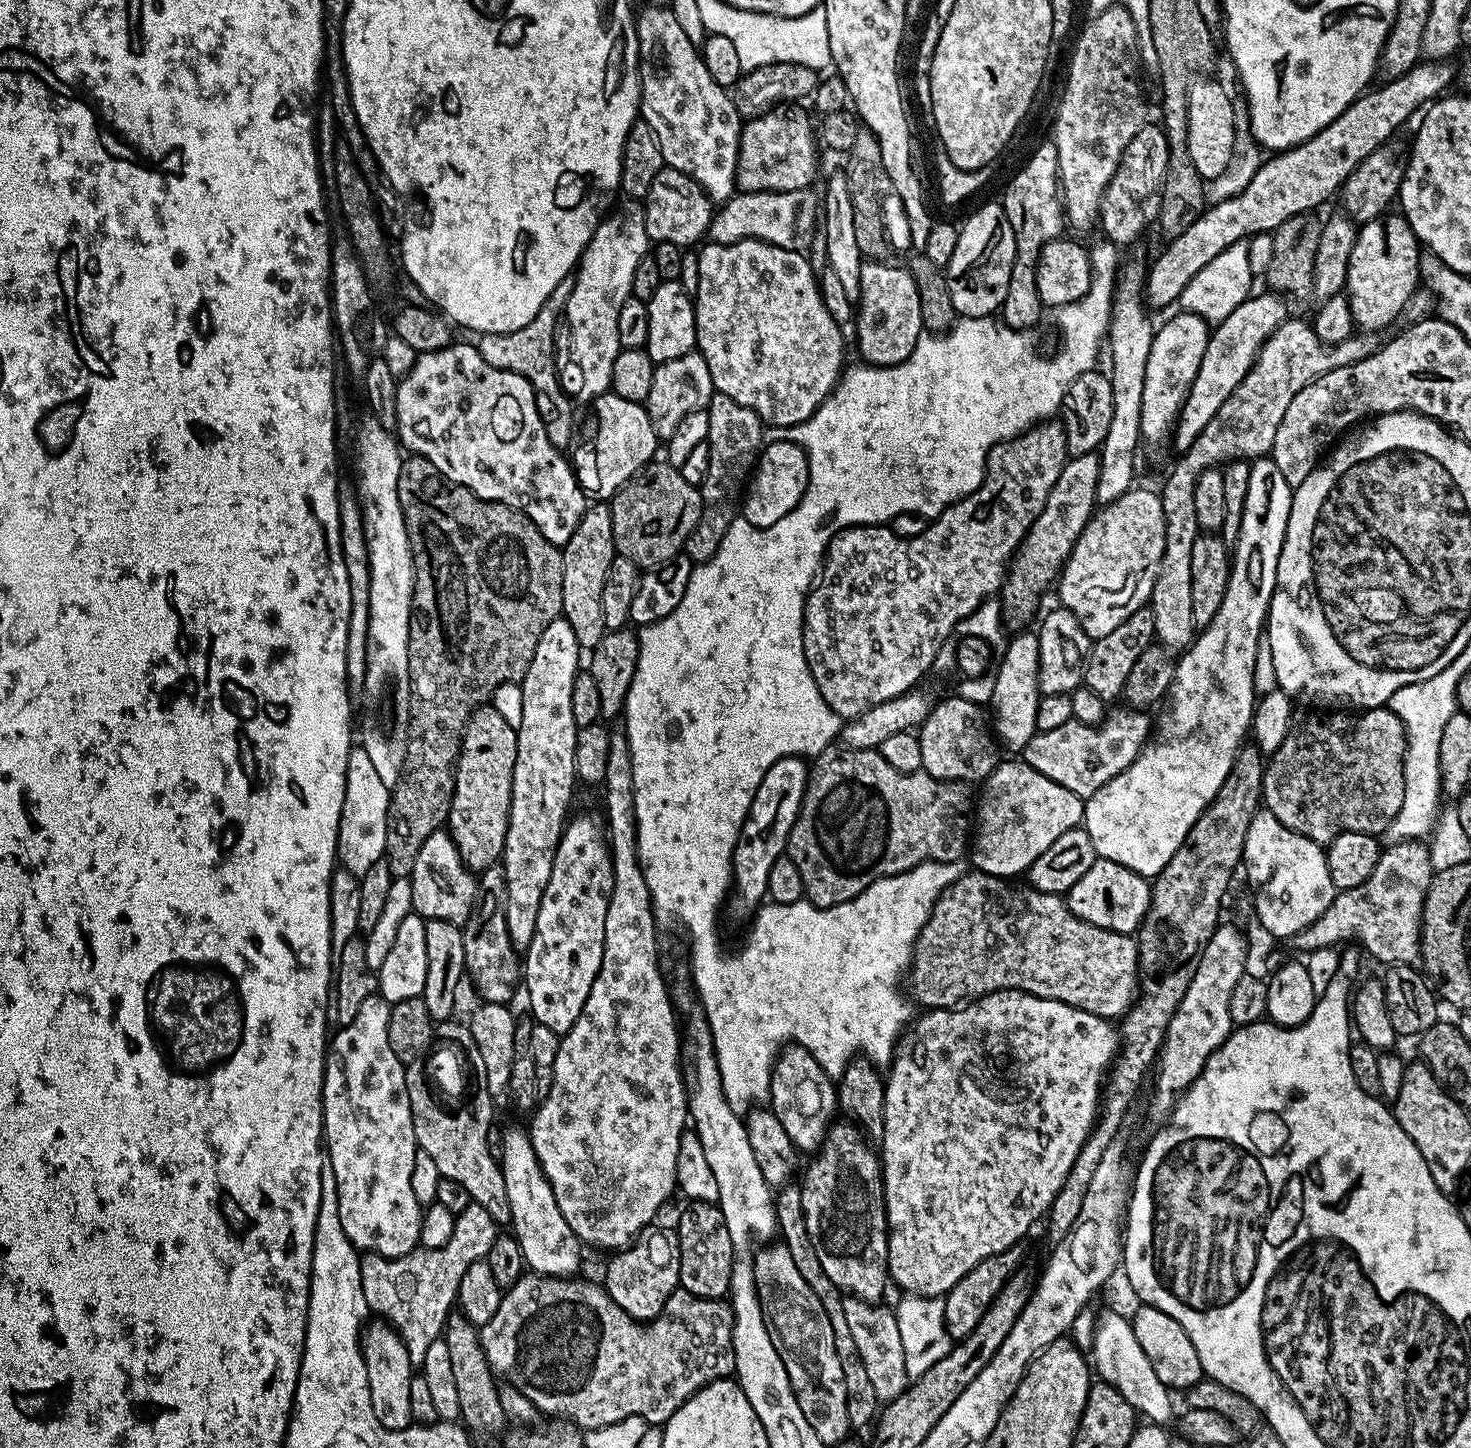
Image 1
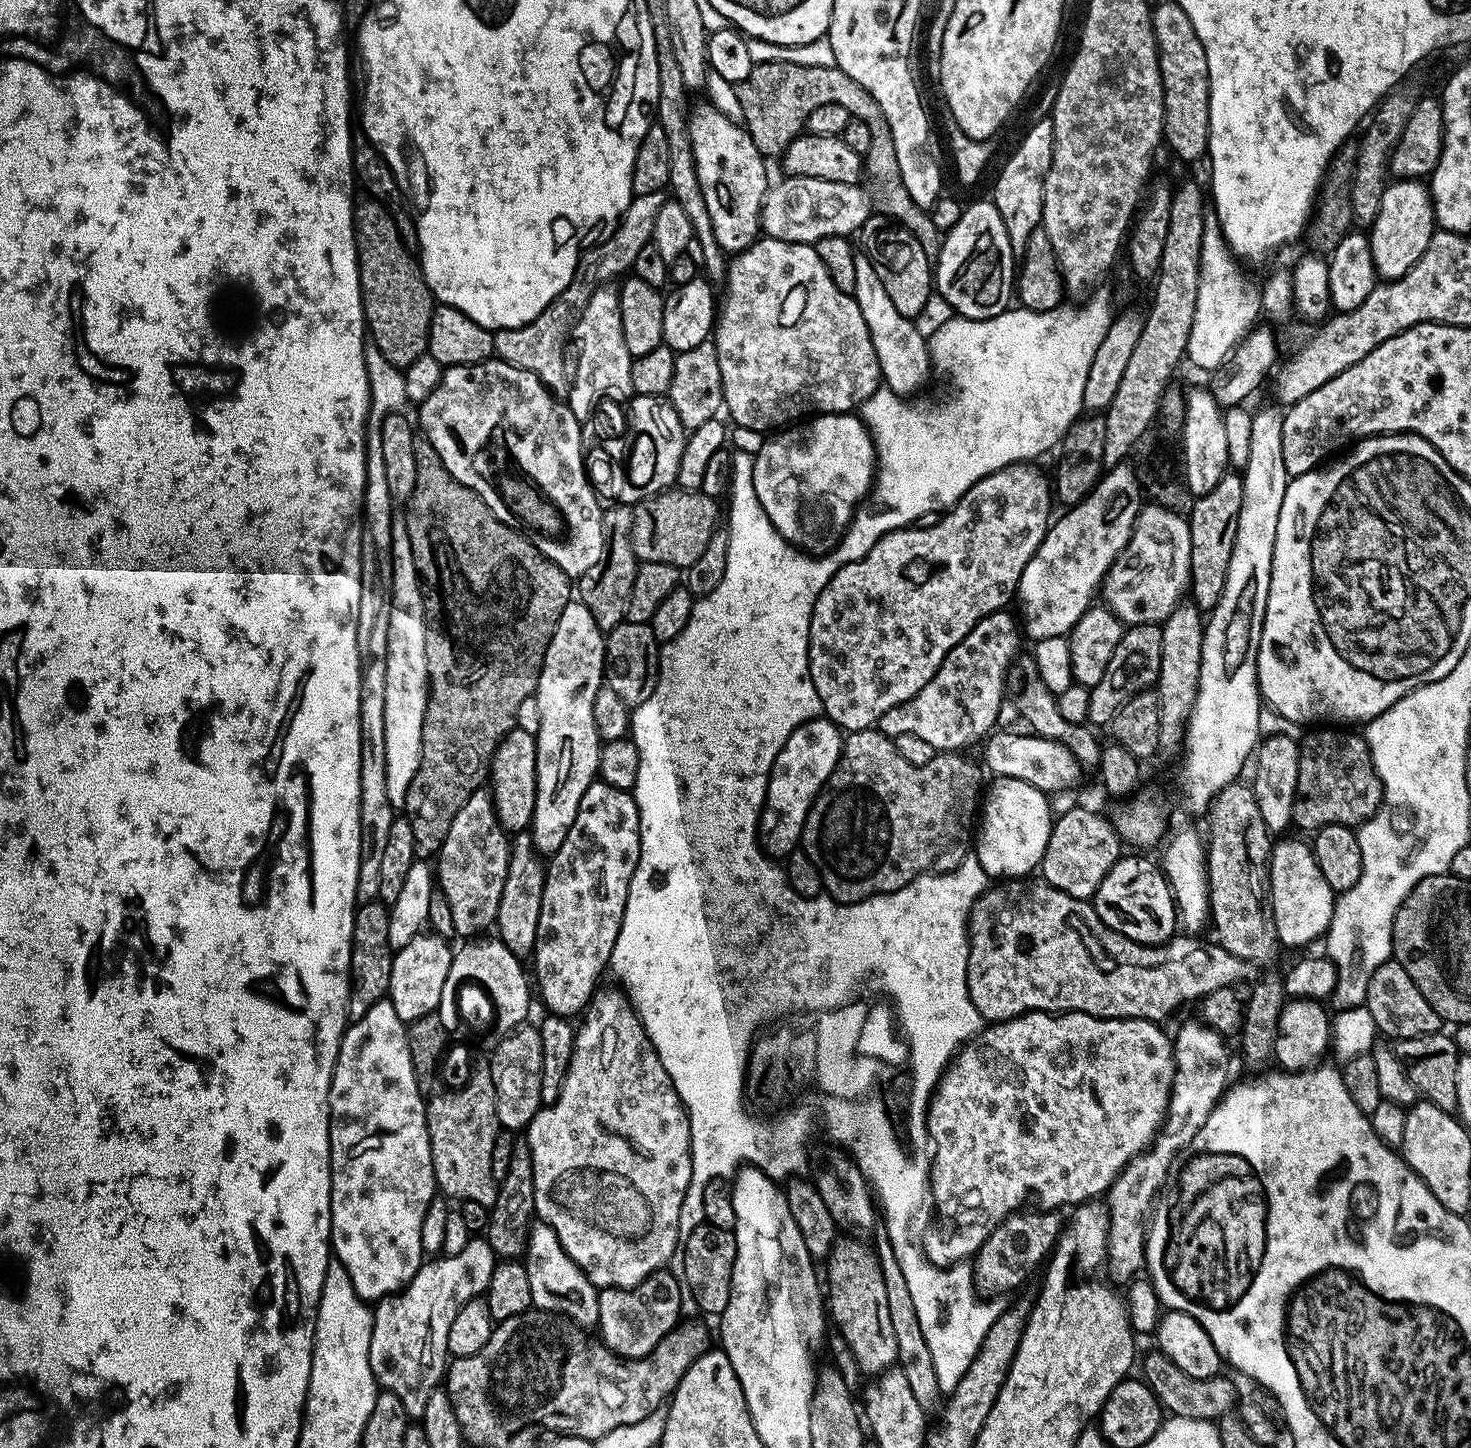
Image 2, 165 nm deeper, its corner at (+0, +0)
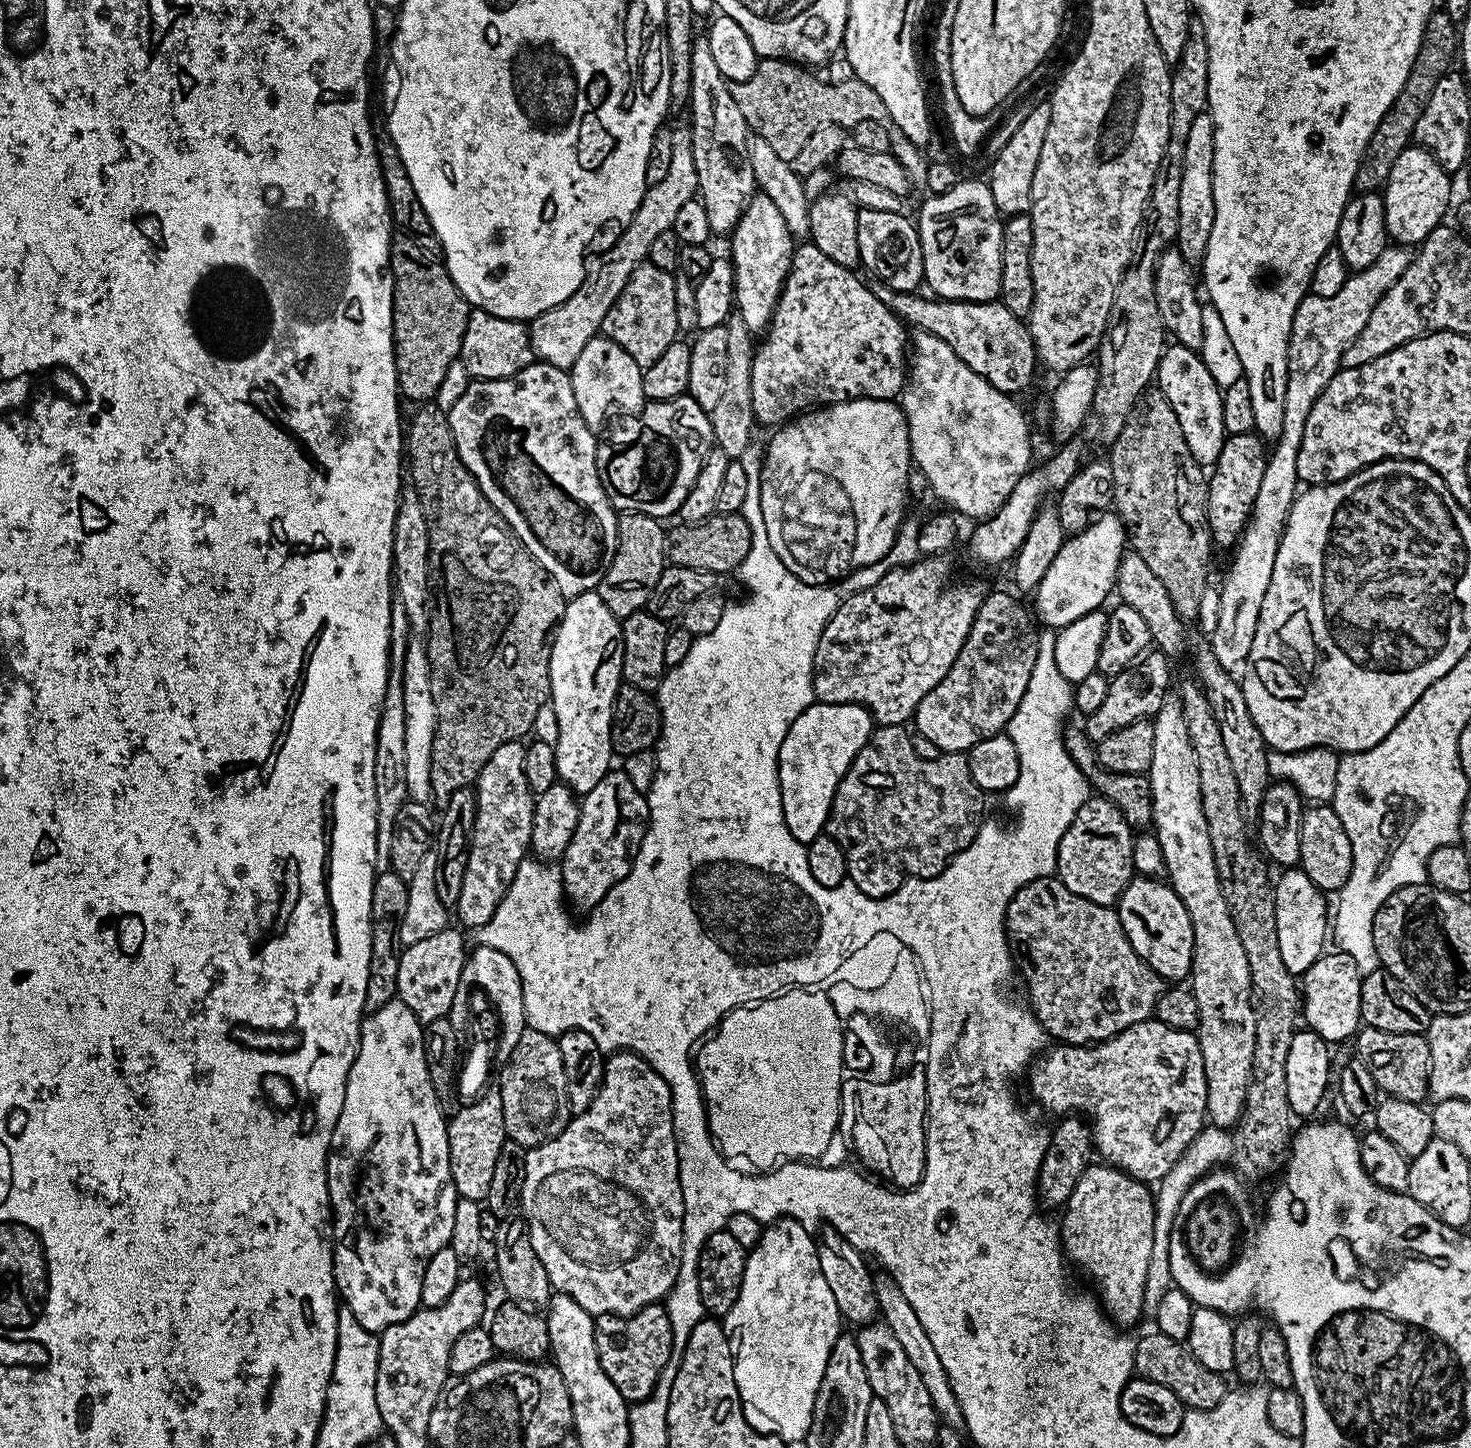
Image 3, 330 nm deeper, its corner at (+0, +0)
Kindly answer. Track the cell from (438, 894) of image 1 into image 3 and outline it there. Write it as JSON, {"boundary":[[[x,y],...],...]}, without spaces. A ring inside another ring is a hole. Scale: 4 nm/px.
{"boundary":[[[518,740],[498,746],[476,779],[476,817],[472,836],[468,839],[462,894],[458,894],[454,909],[455,919],[457,916],[465,929],[479,930],[494,918],[494,910],[498,910],[505,890],[514,882],[518,866],[529,855],[536,801],[530,782],[526,782],[527,753],[527,747]]]}

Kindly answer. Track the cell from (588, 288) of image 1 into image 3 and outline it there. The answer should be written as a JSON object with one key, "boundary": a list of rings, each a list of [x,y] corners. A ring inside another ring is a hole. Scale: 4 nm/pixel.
{"boundary":[[[598,334],[578,354],[578,362],[570,369],[572,385],[574,386],[574,402],[578,402],[578,410],[595,433],[601,431],[604,423],[609,423],[611,412],[620,414],[636,414],[643,409],[646,401],[642,394],[642,369],[618,342],[608,340],[603,334]],[[632,412],[632,413],[628,413]],[[608,420],[608,421],[607,421]]]}

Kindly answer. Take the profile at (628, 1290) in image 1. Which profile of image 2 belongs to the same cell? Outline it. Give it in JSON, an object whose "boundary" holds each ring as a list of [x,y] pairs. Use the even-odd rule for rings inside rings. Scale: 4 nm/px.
{"boundary":[[[669,1270],[651,1272],[633,1288],[601,1288],[598,1298],[599,1339],[615,1356],[640,1360],[648,1356],[682,1320],[681,1281]]]}

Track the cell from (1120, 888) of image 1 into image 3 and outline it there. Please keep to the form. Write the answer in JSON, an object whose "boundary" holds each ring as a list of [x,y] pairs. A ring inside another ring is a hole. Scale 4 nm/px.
{"boundary":[[[1133,875],[1114,907],[1130,946],[1165,982],[1184,982],[1191,977],[1194,930],[1190,914],[1171,884],[1160,878]]]}

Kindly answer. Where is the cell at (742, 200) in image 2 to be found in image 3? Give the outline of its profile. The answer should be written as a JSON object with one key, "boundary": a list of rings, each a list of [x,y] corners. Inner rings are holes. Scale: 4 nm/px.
{"boundary":[[[763,194],[752,197],[742,218],[730,233],[732,239],[732,271],[736,274],[735,307],[746,326],[753,334],[760,334],[772,321],[784,280],[792,268],[794,237],[788,231],[786,221],[778,211],[778,206]]]}

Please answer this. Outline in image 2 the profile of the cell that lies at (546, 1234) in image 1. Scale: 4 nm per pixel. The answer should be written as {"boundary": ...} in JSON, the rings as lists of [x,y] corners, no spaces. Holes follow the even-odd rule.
{"boundary":[[[543,1222],[533,1223],[528,1230],[528,1250],[522,1263],[526,1266],[526,1274],[530,1277],[530,1294],[532,1308],[545,1314],[555,1314],[581,1329],[599,1325],[598,1289],[586,1278],[586,1274],[562,1250],[562,1242],[558,1242],[558,1234],[552,1227]]]}

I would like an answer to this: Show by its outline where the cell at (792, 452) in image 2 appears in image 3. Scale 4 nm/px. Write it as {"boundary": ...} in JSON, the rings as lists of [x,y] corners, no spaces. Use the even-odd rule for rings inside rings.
{"boundary":[[[847,400],[845,404],[830,404],[827,406],[817,407],[815,410],[809,410],[785,423],[783,426],[777,427],[776,432],[772,436],[772,441],[767,441],[764,450],[764,469],[760,471],[760,505],[762,506],[762,522],[766,522],[766,534],[770,538],[770,546],[774,546],[774,554],[778,554],[778,558],[782,558],[782,562],[786,566],[786,570],[790,570],[790,574],[794,574],[802,582],[807,584],[823,584],[825,586],[831,585],[833,582],[839,582],[848,575],[849,572],[855,572],[858,568],[865,568],[870,566],[874,562],[883,560],[885,554],[888,553],[891,548],[896,545],[896,536],[900,533],[900,525],[904,523],[906,519],[906,513],[904,513],[904,507],[908,504],[908,471],[913,471],[914,465],[912,462],[912,451],[910,450],[910,438],[908,437],[908,423],[904,417],[904,410],[900,407],[899,403],[891,400]],[[810,474],[818,474],[818,476],[824,476],[824,478],[830,478],[838,484],[838,488],[846,494],[848,498],[848,504],[850,508],[856,506],[856,500],[858,502],[864,502],[868,506],[868,522],[856,522],[854,520],[854,540],[852,540],[852,546],[850,546],[850,554],[846,558],[846,564],[838,570],[826,570],[830,568],[830,556],[826,556],[826,552],[830,552],[830,538],[826,538],[828,532],[824,530],[818,530],[818,528],[824,528],[824,510],[820,506],[820,502],[810,502],[808,500],[808,486],[814,490],[820,492],[820,488],[816,488],[816,484],[824,484],[822,480],[824,478],[808,478]]]}

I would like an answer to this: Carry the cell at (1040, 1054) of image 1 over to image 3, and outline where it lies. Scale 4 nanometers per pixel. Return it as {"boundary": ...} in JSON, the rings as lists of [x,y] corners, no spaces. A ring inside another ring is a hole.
{"boundary":[[[1149,1018],[1111,1036],[1109,1040],[1103,1040],[1101,1044],[1060,1042],[1052,1047],[1031,1065],[1033,1094],[1059,1114],[1073,1110],[1089,1112],[1084,1114],[1090,1117],[1094,1148],[1101,1161],[1113,1168],[1121,1168],[1136,1180],[1163,1181],[1184,1157],[1192,1139],[1199,1136],[1206,1126],[1206,1070],[1202,1066],[1199,1039],[1191,1032],[1174,1030],[1155,1018]]]}

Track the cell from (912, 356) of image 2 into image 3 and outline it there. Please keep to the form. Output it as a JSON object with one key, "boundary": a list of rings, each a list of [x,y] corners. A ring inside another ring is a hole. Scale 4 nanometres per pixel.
{"boundary":[[[917,331],[915,335],[916,337],[913,340],[911,337],[910,340],[910,363],[906,368],[906,383],[903,392],[898,397],[898,403],[903,408],[904,417],[908,423],[913,465],[918,469],[918,472],[920,468],[921,474],[928,479],[933,494],[938,499],[945,500],[949,504],[945,504],[949,509],[955,510],[961,517],[963,517],[962,515],[969,516],[972,522],[987,520],[1007,502],[1010,498],[1010,490],[1014,490],[1014,486],[1018,486],[1018,478],[1025,476],[1033,463],[1032,436],[1028,433],[1028,428],[1030,429],[1029,417],[1027,415],[1024,417],[1023,410],[1012,401],[1015,399],[1009,393],[998,391],[994,386],[990,386],[990,382],[986,382],[986,378],[974,374],[974,370],[970,370],[970,366],[966,366],[966,362],[962,362],[962,358],[958,358],[958,354],[954,354],[954,350],[950,350],[950,346],[946,346],[946,342],[942,342],[942,338],[922,331]]]}

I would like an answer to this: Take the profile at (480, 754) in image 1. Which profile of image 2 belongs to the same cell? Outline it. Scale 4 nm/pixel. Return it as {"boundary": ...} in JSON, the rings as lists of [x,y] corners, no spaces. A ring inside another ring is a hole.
{"boundary":[[[514,727],[492,755],[490,769],[490,791],[496,816],[505,832],[515,834],[525,831],[531,825],[534,814],[534,798],[538,788],[538,770],[536,769],[536,738],[533,733]]]}

